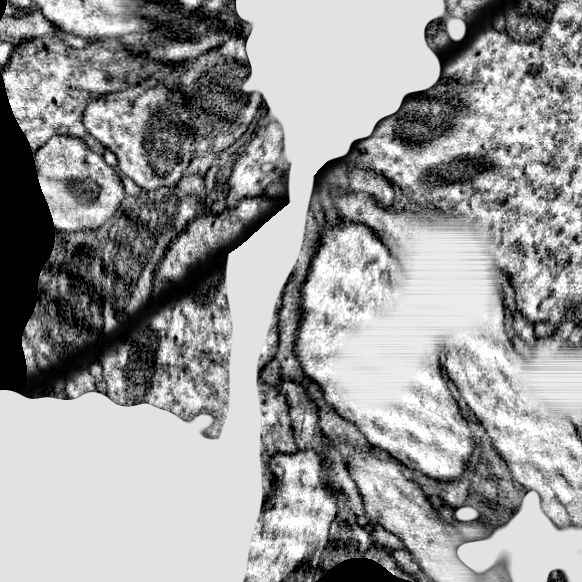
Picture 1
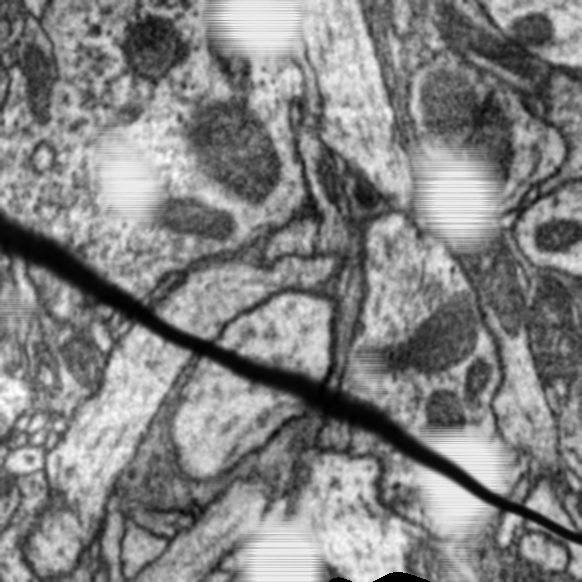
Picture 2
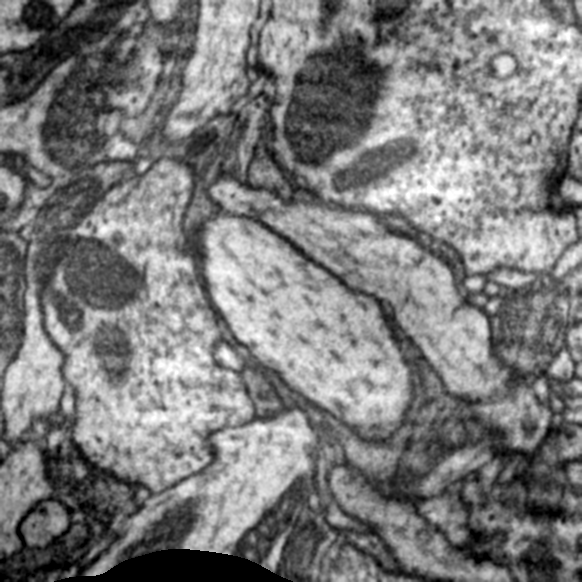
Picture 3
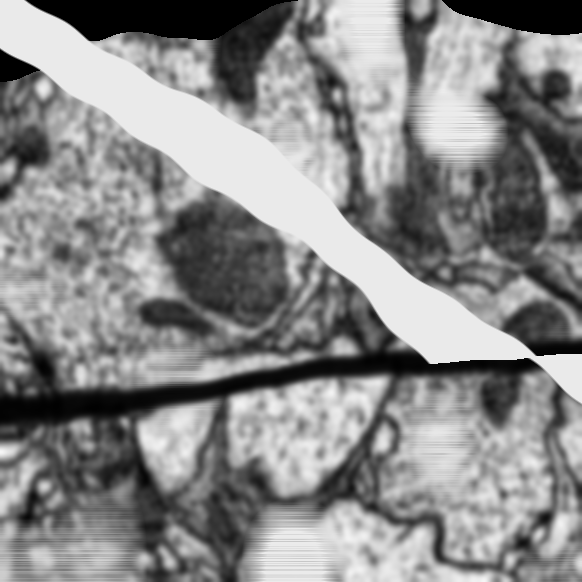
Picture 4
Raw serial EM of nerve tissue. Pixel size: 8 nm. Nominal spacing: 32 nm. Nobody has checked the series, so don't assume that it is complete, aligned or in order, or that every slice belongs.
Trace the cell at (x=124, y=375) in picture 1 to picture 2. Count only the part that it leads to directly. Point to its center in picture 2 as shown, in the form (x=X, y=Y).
(x=421, y=381)

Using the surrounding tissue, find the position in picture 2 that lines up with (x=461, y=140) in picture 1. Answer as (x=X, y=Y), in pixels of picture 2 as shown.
(x=200, y=182)

